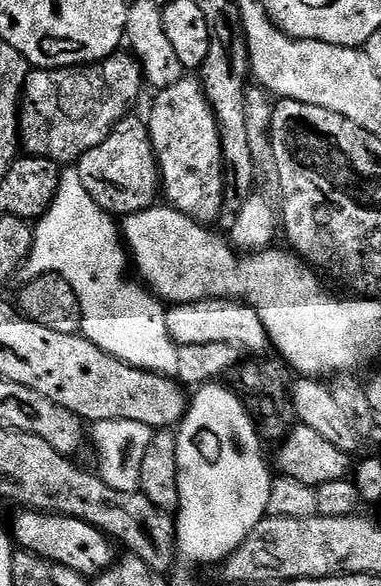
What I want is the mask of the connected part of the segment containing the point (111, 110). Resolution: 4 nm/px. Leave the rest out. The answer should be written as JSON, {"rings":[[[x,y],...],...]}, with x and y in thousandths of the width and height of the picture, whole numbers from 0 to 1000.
{"rings":[[[310,87],[291,97],[276,99],[270,104],[252,106],[241,111],[215,111],[189,118],[100,118],[89,116],[84,123],[66,133],[66,148],[50,174],[50,247],[58,256],[79,268],[121,268],[150,276],[152,283],[171,285],[184,278],[210,275],[215,265],[228,258],[239,258],[239,251],[260,251],[260,244],[270,244],[270,237],[281,237],[281,230],[299,220],[310,206],[325,203],[341,191],[339,186],[360,172],[360,164],[370,159],[370,145],[375,147],[375,130],[370,111],[360,99],[328,87]]]}

